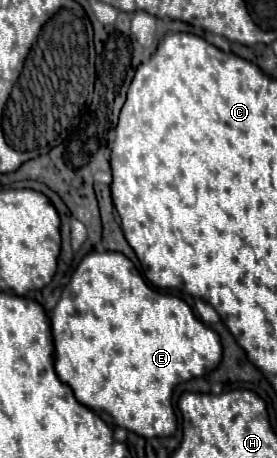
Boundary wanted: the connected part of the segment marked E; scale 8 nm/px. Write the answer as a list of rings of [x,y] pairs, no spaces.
[[[92,251],[82,258],[50,314],[50,328],[56,374],[72,388],[76,400],[96,414],[108,416],[116,426],[144,438],[174,434],[176,416],[170,404],[174,386],[212,372],[222,358],[218,334],[194,318],[184,300],[148,286],[136,266],[120,252]]]

